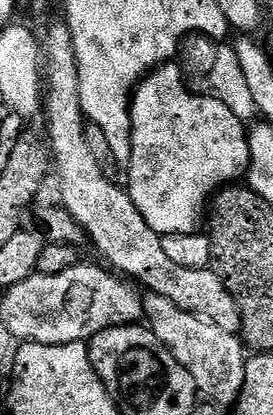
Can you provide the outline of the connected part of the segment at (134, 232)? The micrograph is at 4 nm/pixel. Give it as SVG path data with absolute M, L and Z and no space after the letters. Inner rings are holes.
M52 19L49 23L49 31L42 40L42 73L46 78L46 98L42 105L46 117L48 113L48 137L52 140L50 151L54 156L54 169L56 173L60 172L60 197L64 200L61 202L68 214L80 224L87 240L96 244L119 274L139 283L149 292L170 299L174 307L190 311L222 327L222 331L239 334L240 308L223 279L211 267L195 269L173 263L166 256L160 234L154 232L146 219L142 219L138 207L134 207L132 196L102 175L102 167L98 167L94 160L90 143L86 143L78 55L74 51L74 39L67 20Z

